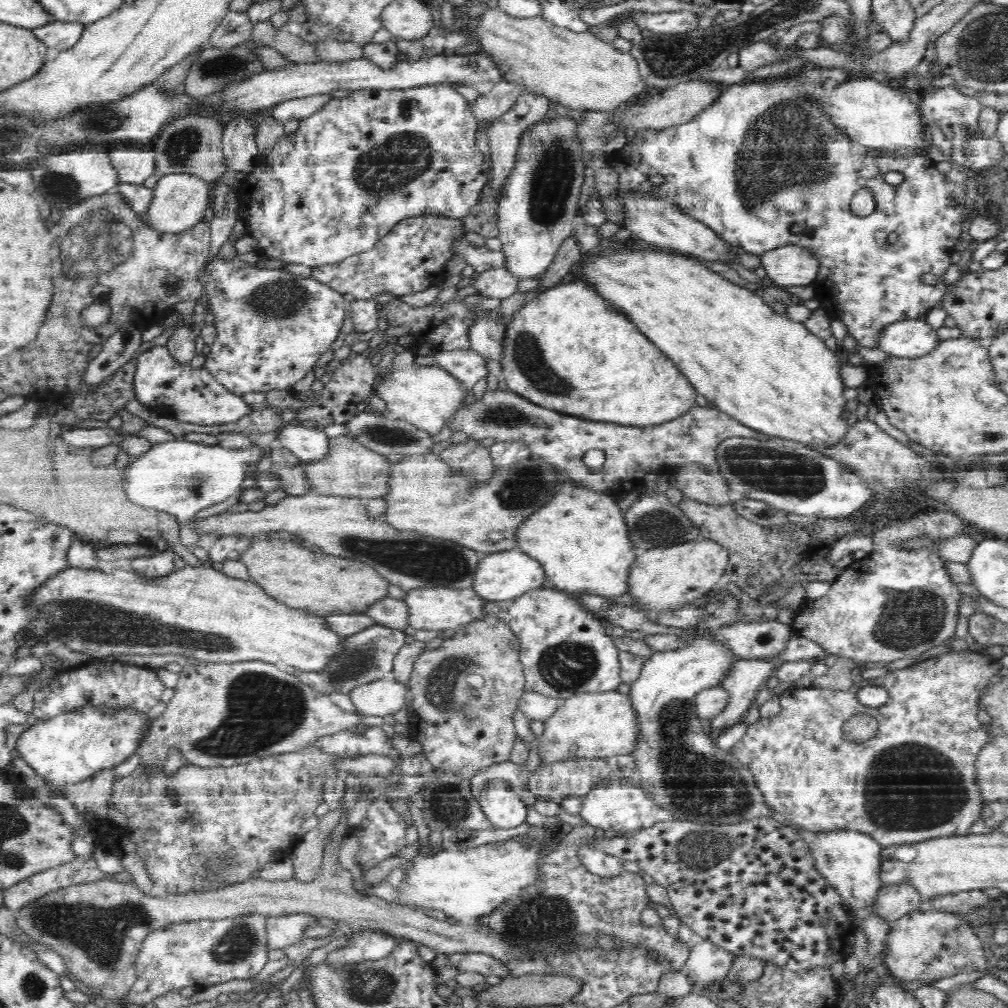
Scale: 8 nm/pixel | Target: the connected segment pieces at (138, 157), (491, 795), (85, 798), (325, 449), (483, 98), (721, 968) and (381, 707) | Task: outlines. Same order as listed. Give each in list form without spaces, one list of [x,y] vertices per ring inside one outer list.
[[[150,145],[108,148],[122,185],[143,185],[156,173],[155,152]]]
[[[494,779],[487,781],[479,796],[482,811],[488,815],[496,828],[507,829],[526,822],[529,806],[522,802],[522,797],[514,792],[508,781]]]
[[[107,769],[80,782],[62,783],[60,786],[63,797],[68,798],[78,812],[101,814],[107,806],[115,777],[114,770]]]
[[[313,425],[286,426],[278,438],[304,465],[322,462],[331,452],[331,438]]]
[[[503,79],[495,83],[490,92],[482,94],[474,101],[469,102],[472,114],[479,122],[479,128],[482,129],[482,121],[505,113],[525,90],[526,83]]]
[[[699,938],[689,944],[689,955],[683,971],[688,974],[693,984],[693,992],[701,994],[701,988],[716,979],[725,977],[734,964],[736,953],[718,945],[709,938]]]
[[[381,678],[368,684],[350,685],[350,699],[361,716],[384,716],[407,708],[409,691],[394,680]]]

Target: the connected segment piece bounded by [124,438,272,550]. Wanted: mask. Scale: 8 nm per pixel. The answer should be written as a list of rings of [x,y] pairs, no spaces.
[[[177,438],[174,442],[153,445],[144,456],[135,458],[132,466],[125,469],[124,476],[132,501],[174,515],[179,526],[180,542],[192,550],[200,541],[199,532],[190,522],[194,514],[238,494],[246,470],[270,456],[272,450],[255,441],[246,448],[226,448],[218,442],[205,445]]]

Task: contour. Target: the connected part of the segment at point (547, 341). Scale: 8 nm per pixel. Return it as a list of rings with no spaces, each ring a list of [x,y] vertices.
[[[582,278],[559,283],[518,309],[506,326],[501,362],[508,388],[542,408],[593,421],[642,426],[684,414],[695,405],[694,386],[622,310],[610,304],[593,282]]]

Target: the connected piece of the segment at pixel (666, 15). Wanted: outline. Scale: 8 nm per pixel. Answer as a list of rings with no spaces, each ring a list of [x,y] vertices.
[[[692,9],[674,10],[656,14],[644,13],[642,16],[632,15],[638,19],[641,30],[648,29],[659,33],[683,33],[698,27],[700,14]]]

